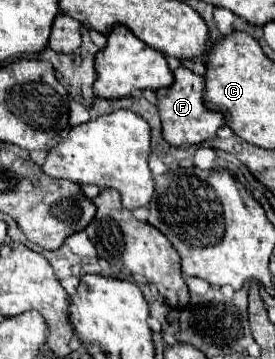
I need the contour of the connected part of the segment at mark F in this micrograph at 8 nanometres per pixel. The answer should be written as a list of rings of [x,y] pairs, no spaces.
[[[179,67],[173,71],[175,73],[175,83],[173,87],[159,89],[157,99],[159,99],[159,113],[163,121],[163,137],[175,145],[175,147],[187,147],[187,145],[199,145],[209,139],[217,137],[217,131],[225,127],[225,117],[221,113],[209,111],[203,105],[203,91],[205,91],[205,79],[201,75],[195,75],[187,67]]]

